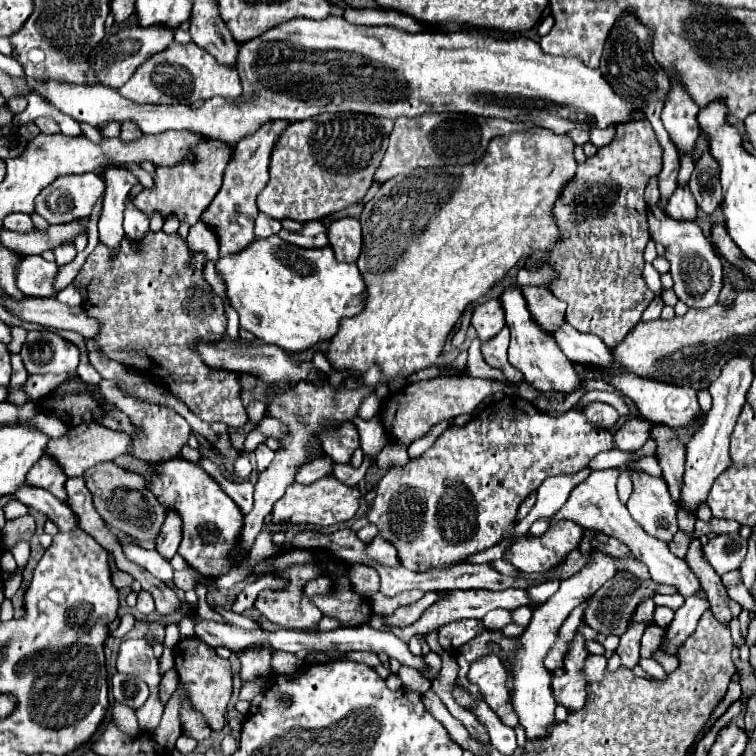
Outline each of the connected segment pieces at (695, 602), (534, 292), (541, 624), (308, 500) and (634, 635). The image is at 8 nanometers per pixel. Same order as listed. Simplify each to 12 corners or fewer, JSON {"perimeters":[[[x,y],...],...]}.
{"perimeters":[[[704,592],[686,598],[664,630],[660,650],[676,656],[708,610]],[[524,286],[532,320],[552,336],[566,304],[548,288]],[[590,554],[532,614],[514,666],[516,716],[528,740],[554,724],[546,652],[560,624],[612,576],[614,560]],[[334,476],[290,484],[272,524],[332,526],[354,518],[360,490]],[[635,622],[621,636],[616,653],[633,669],[649,624]]]}

